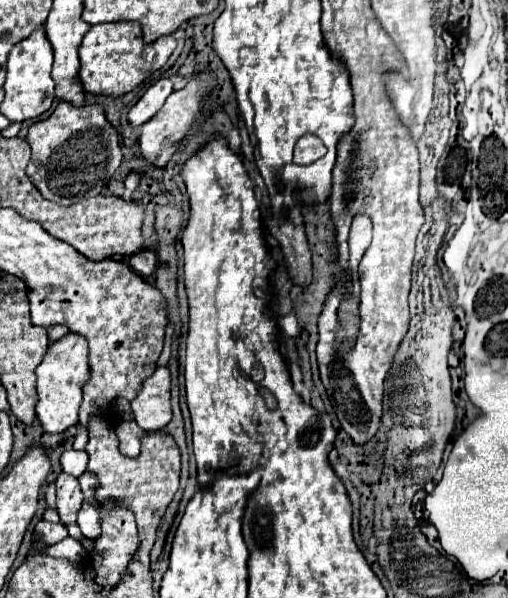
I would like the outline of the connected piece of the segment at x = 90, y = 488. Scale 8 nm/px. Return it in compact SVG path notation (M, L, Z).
M86 472L86 474L82 474L82 476L78 478L78 482L80 482L80 488L82 488L82 494L84 494L86 498L94 500L94 492L96 492L96 476Z

